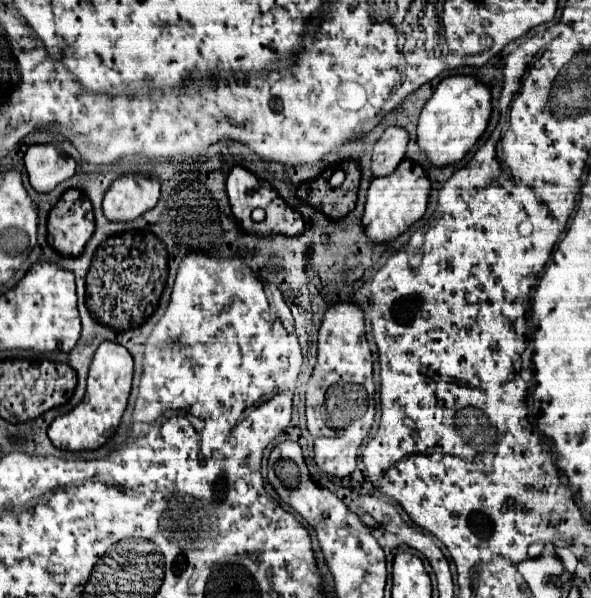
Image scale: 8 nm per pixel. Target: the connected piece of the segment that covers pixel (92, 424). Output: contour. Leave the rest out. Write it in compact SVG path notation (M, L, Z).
M102 342L98 346L90 364L88 388L86 388L84 400L72 412L58 416L48 428L48 438L52 440L52 444L56 444L56 448L72 450L72 452L96 450L114 436L128 404L132 374L134 374L132 366L134 366L132 356L124 346L114 342Z

